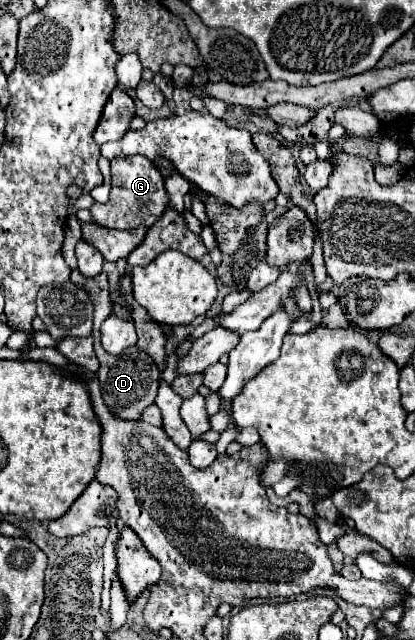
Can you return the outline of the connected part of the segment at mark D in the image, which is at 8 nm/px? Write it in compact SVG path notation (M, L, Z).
M99 337L95 343L95 353L97 353L97 359L101 363L97 379L101 383L103 399L109 405L111 413L121 417L121 419L141 419L143 409L155 401L157 387L159 387L159 367L155 365L155 361L137 345L127 347L121 355L109 355L101 347Z

